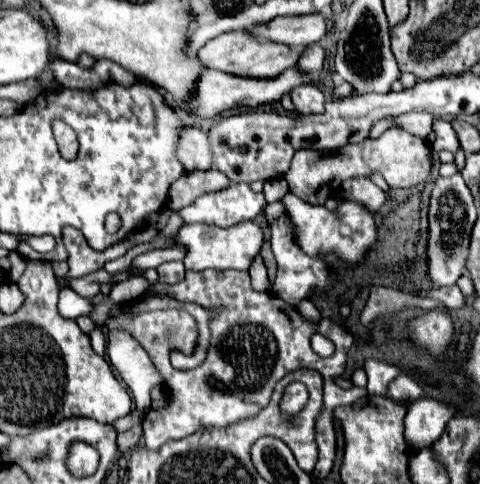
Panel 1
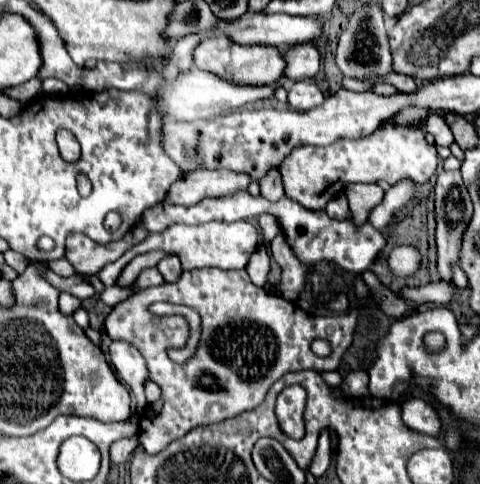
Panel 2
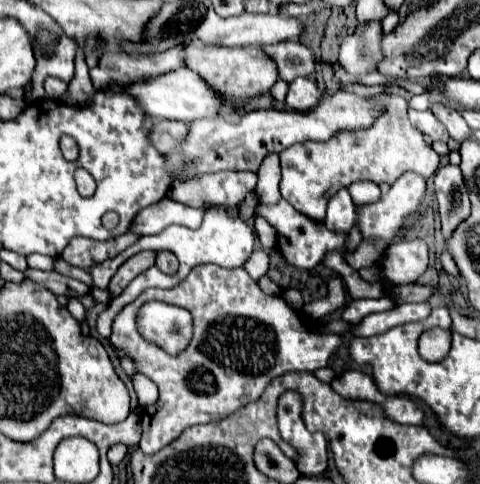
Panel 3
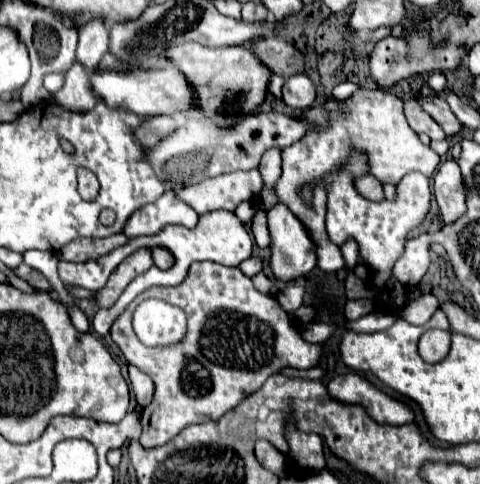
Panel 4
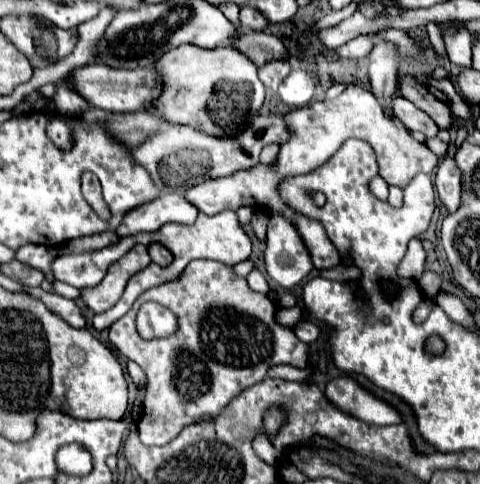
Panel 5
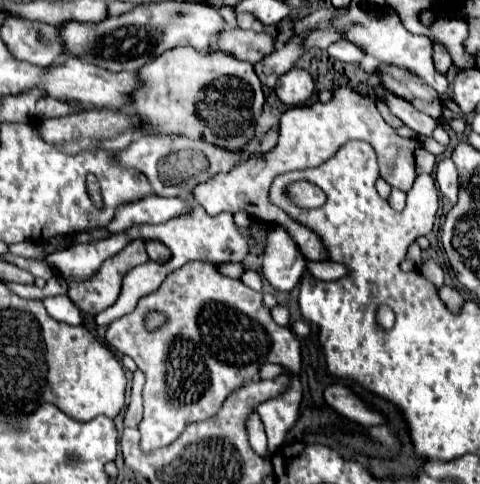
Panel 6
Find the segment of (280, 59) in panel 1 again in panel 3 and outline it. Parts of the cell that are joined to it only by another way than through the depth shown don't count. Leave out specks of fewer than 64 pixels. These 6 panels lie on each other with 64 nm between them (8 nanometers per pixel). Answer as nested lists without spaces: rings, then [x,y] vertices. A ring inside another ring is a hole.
[[[192,40],[190,46],[184,52],[186,56],[186,66],[200,72],[210,84],[226,94],[230,100],[236,100],[236,104],[248,104],[252,98],[264,94],[274,86],[278,80],[278,66],[276,62],[256,46],[244,46],[244,48],[234,48],[234,46],[222,46],[222,44],[206,44],[200,40]]]

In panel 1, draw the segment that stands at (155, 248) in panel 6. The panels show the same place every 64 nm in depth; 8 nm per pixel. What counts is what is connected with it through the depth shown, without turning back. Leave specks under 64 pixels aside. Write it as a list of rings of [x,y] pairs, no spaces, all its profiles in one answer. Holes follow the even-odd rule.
[[[166,262],[160,268],[156,268],[156,272],[158,272],[158,282],[164,284],[176,284],[186,276],[186,268],[182,262]]]

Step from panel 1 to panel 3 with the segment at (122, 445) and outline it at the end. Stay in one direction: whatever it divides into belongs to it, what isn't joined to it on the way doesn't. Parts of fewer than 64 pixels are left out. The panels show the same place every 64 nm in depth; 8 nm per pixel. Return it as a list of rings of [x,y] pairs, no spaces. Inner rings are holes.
[[[122,444],[112,446],[112,448],[108,450],[108,460],[110,460],[110,464],[120,464],[128,450],[130,450],[130,448],[128,448],[128,446],[122,446]]]

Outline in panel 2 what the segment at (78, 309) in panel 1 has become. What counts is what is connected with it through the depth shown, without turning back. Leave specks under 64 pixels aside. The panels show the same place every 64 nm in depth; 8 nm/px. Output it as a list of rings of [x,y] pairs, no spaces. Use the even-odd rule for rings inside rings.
[[[62,292],[60,294],[60,310],[66,314],[66,316],[72,316],[78,308],[82,308],[82,300],[78,300],[76,296],[68,294],[68,292]]]

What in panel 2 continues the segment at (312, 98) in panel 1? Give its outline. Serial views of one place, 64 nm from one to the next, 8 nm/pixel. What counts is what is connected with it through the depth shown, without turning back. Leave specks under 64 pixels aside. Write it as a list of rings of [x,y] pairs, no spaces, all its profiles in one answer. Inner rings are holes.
[[[294,82],[288,90],[288,102],[294,110],[308,112],[324,102],[324,94],[312,82]]]

